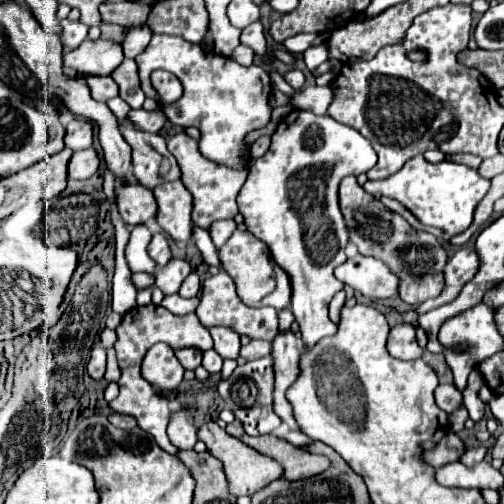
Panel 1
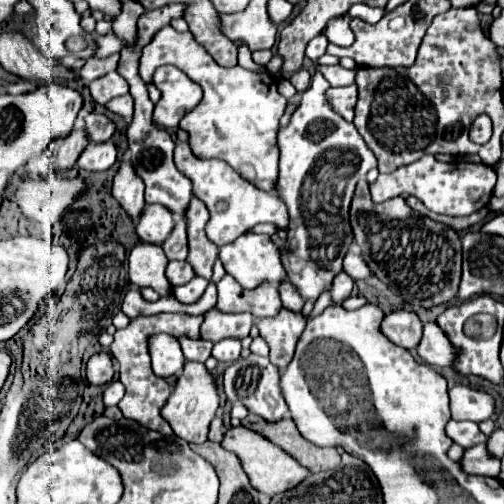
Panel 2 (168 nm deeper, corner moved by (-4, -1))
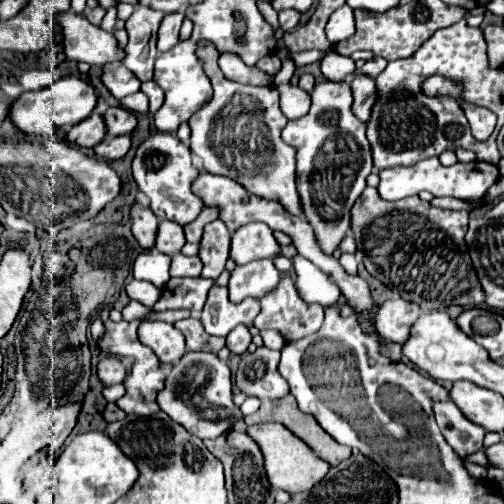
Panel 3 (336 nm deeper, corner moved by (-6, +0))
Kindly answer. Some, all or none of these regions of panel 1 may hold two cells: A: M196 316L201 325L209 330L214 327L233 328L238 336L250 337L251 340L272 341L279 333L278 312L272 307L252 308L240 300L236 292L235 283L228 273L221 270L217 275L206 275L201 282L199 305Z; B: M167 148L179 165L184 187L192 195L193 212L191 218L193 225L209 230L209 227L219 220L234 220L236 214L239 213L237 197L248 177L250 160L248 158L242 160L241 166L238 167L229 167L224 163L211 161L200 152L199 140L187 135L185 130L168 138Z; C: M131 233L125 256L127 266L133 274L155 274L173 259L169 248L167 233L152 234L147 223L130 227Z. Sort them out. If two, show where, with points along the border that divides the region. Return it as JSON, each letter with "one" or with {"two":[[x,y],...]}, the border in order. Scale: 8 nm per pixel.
{"A":"one","B":"one","C":{"two":[[153,235],[150,238],[146,251],[155,263],[156,269]]}}

